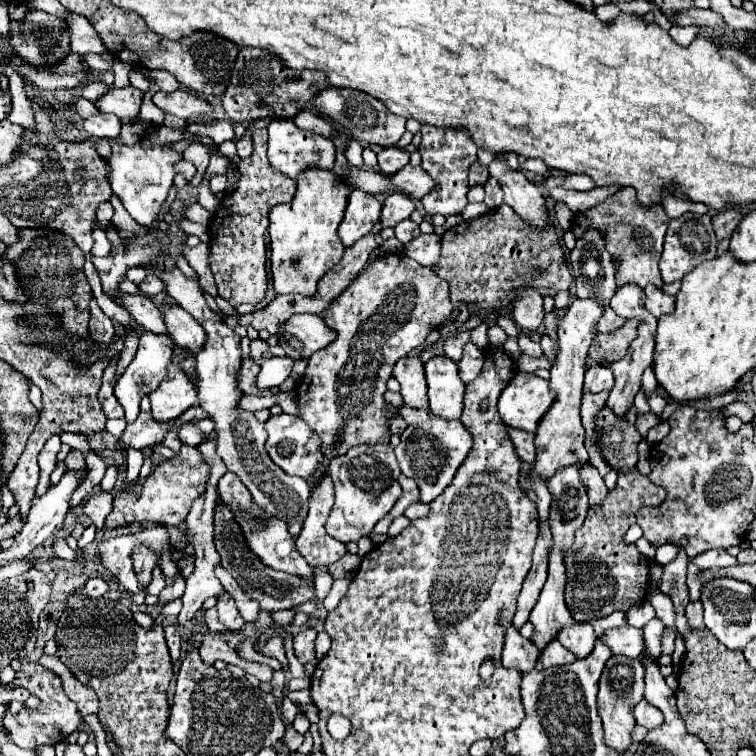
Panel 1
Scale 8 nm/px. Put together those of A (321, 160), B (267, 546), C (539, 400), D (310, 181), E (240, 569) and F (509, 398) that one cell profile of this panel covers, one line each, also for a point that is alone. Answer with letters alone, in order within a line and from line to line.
A
B
C F
D
E

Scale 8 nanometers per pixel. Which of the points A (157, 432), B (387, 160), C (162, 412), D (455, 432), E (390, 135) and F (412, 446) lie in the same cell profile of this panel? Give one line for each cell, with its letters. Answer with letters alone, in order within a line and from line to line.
A
B
C
D F
E

